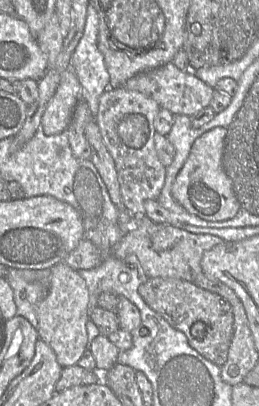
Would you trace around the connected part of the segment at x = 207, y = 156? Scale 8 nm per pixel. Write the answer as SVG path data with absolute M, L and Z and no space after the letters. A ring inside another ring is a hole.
M218 126L194 141L189 156L177 174L171 190L173 198L188 212L207 221L231 219L241 208L232 180L226 174L222 164L226 133L226 127Z

